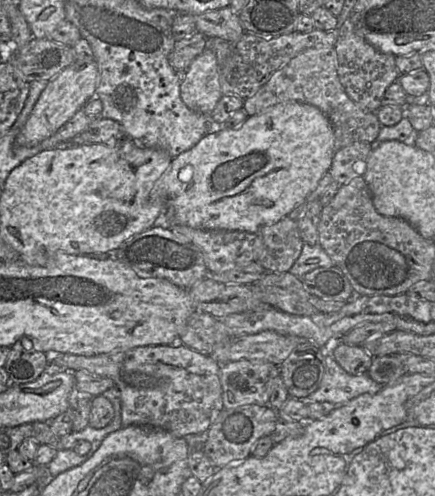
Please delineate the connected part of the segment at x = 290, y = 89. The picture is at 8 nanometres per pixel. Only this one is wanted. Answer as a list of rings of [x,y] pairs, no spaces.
[[[335,46],[310,47],[298,53],[287,64],[276,70],[253,96],[244,99],[243,108],[248,116],[252,116],[290,100],[314,105],[327,116],[334,133],[335,150],[355,141],[372,143],[380,132],[381,123],[377,111],[362,108],[346,93],[338,75]]]

